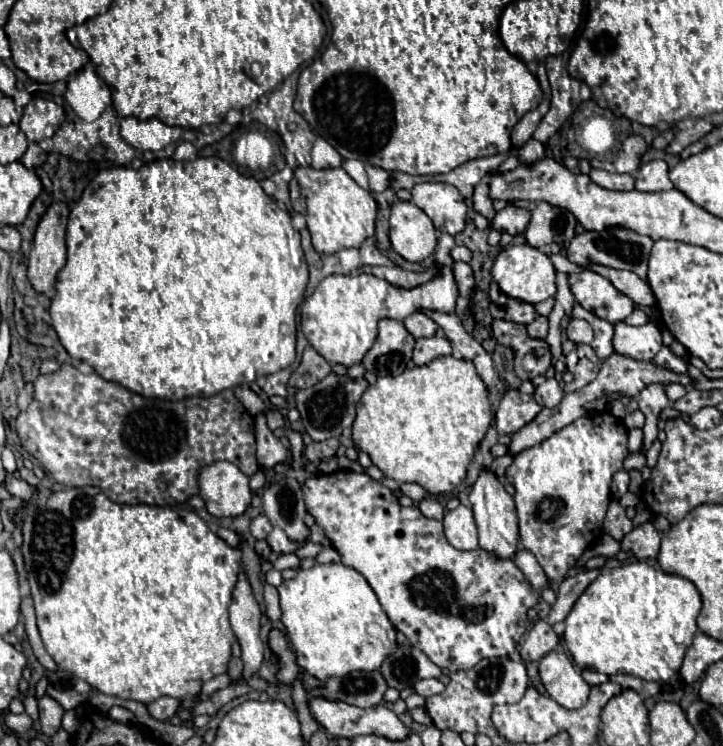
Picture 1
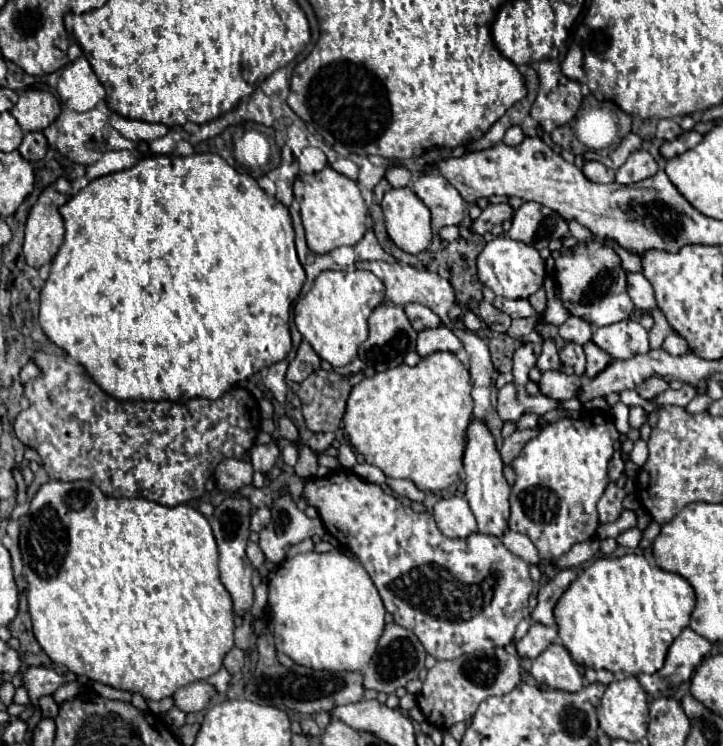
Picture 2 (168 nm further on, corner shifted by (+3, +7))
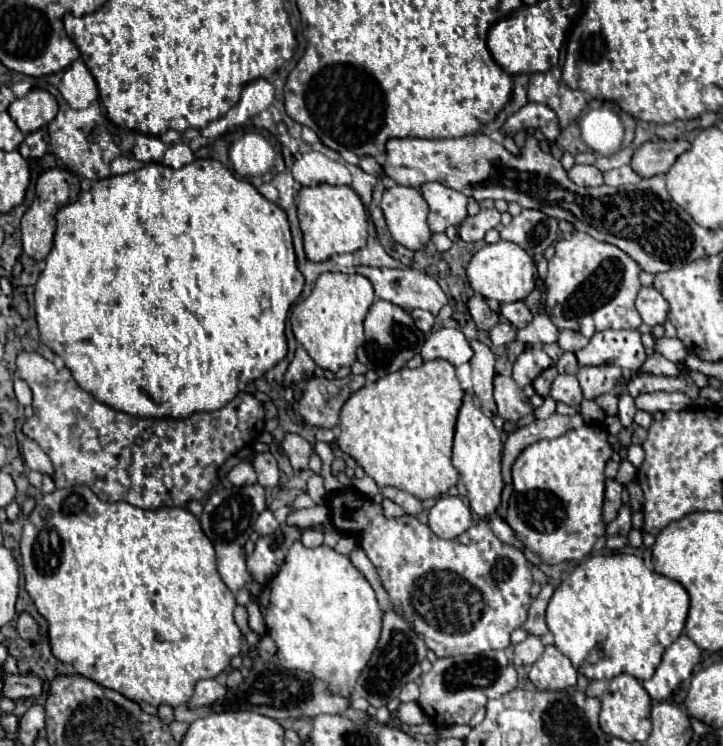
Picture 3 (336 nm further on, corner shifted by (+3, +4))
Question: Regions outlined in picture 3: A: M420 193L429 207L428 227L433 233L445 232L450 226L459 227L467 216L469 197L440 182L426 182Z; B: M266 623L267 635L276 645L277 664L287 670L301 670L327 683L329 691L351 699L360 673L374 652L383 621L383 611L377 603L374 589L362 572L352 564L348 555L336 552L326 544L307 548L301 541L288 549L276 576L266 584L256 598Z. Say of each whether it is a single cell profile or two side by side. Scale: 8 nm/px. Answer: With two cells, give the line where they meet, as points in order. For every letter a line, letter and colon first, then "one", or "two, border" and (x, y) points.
A: one
B: one

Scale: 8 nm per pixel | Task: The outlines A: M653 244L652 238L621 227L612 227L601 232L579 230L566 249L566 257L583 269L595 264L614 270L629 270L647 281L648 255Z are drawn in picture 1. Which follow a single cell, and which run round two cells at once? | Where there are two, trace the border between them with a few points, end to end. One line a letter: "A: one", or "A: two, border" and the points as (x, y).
A: one

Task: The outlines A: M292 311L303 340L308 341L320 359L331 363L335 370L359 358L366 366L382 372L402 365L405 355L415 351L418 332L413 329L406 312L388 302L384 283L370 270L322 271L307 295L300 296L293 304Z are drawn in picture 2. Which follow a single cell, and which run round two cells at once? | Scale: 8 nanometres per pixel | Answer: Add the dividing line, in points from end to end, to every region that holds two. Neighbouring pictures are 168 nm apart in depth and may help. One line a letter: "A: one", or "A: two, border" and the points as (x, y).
A: two, border (389, 303), (380, 304), (369, 315), (367, 319), (368, 333), (358, 345), (357, 357)

